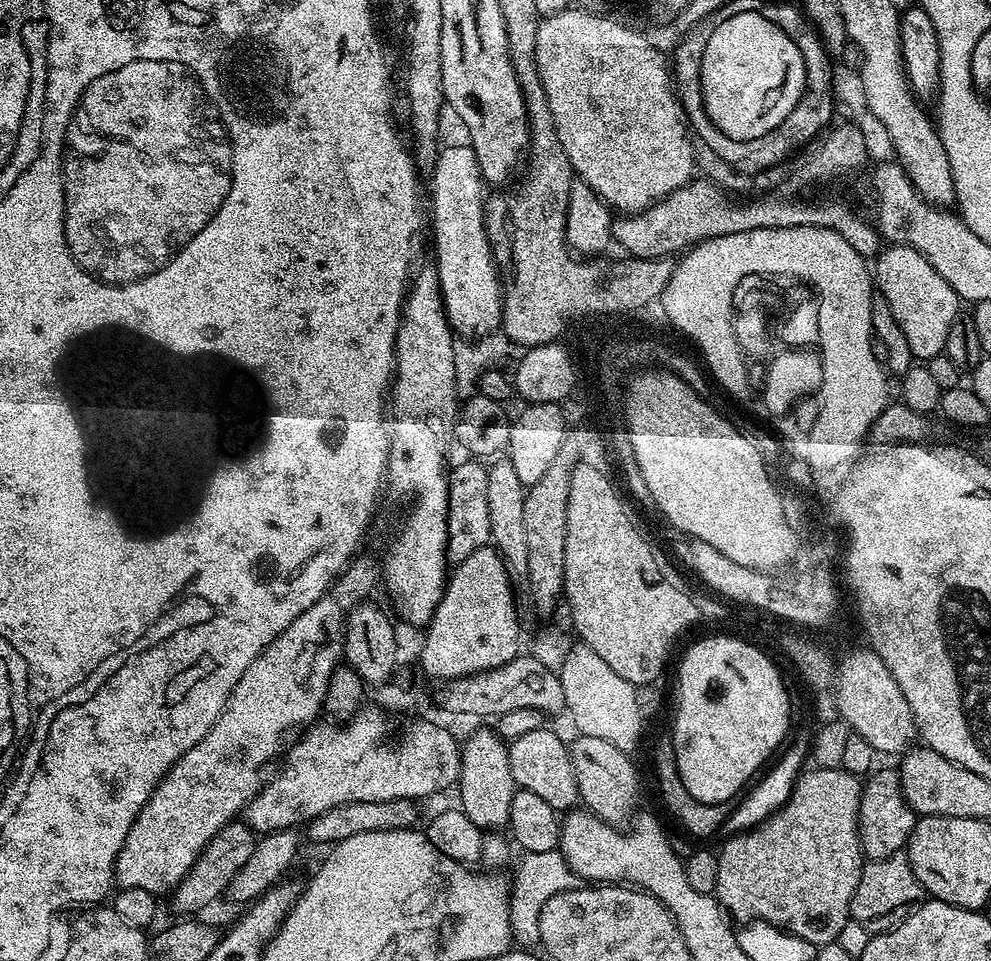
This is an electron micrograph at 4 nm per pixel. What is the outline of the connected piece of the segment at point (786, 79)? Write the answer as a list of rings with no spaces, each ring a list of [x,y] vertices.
[[[754,10],[734,14],[734,18],[726,18],[726,22],[717,24],[700,59],[700,98],[710,122],[718,126],[726,138],[753,140],[762,138],[762,134],[770,134],[770,130],[798,106],[805,86],[806,62],[802,62],[802,50],[798,50],[787,34],[770,22],[770,18],[762,18],[762,14]]]

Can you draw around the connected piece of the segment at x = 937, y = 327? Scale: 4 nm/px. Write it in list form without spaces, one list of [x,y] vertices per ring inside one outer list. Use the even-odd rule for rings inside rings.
[[[906,243],[885,247],[875,257],[874,284],[879,295],[890,302],[890,310],[894,310],[894,318],[898,318],[898,326],[902,326],[902,334],[906,334],[906,342],[910,342],[910,350],[917,361],[927,362],[943,353],[946,346],[946,334],[950,334],[950,326],[962,312],[962,301],[934,270],[934,266],[918,254]]]

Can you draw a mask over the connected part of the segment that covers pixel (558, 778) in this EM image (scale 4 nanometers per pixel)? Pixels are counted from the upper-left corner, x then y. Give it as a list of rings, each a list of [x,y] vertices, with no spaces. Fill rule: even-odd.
[[[545,726],[538,730],[530,730],[527,734],[522,734],[522,738],[510,741],[508,744],[510,774],[517,789],[538,794],[543,801],[557,810],[568,810],[577,803],[580,791],[574,778],[574,766],[570,762],[568,744],[558,733],[551,732],[550,728]]]

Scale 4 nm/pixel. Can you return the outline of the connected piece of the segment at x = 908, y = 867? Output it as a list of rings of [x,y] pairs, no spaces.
[[[896,852],[890,858],[865,863],[862,878],[858,878],[858,890],[854,890],[854,898],[850,902],[851,919],[857,920],[870,934],[889,932],[925,899],[924,887],[918,882],[912,863],[904,852]]]

